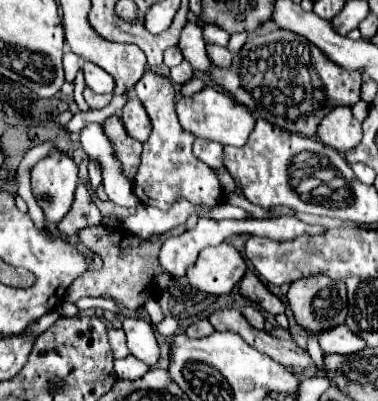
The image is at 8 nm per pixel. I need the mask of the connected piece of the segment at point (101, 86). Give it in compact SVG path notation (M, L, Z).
M84 62L82 72L84 72L86 86L90 90L94 90L96 94L106 94L106 92L114 90L114 82L112 82L110 74L106 70L102 70L100 66L94 66L92 62Z

